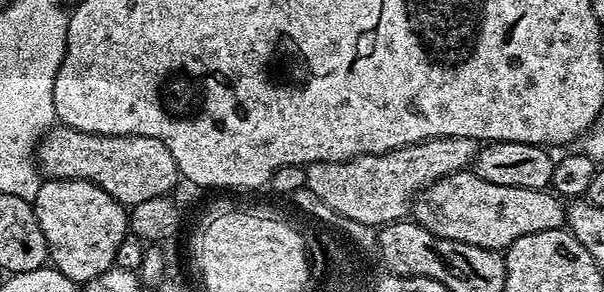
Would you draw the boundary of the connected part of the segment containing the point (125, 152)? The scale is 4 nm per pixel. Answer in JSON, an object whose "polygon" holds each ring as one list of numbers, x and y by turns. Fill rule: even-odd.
{"polygon":[[62,126,52,127,51,131,39,141,37,163,44,177,53,180,88,180,90,184,95,184,101,190,105,190,105,194,109,194,116,202,124,206,134,206,151,198,161,198,171,194,175,183,180,183,181,180,179,167,173,154,169,154,165,142,157,138,89,134]]}

